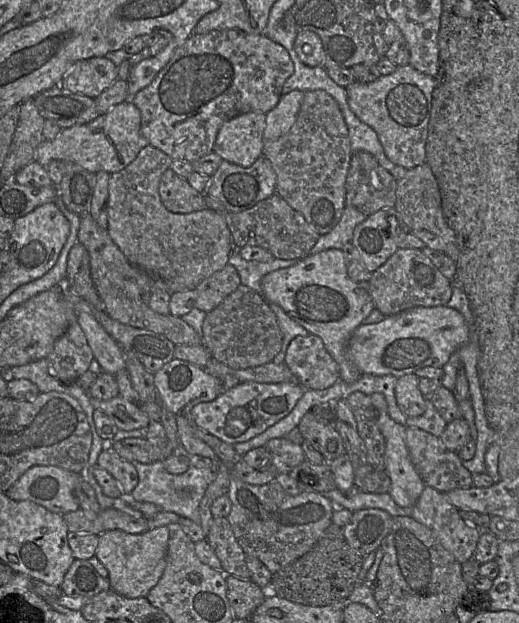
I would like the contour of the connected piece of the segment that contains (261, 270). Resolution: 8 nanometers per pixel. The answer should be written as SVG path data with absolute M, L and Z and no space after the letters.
M233 251L228 264L233 265L237 269L242 285L252 288L263 296L261 288L262 278L270 272L290 267L299 260L300 259L288 260L280 258L275 258L268 262L245 260L238 251Z

